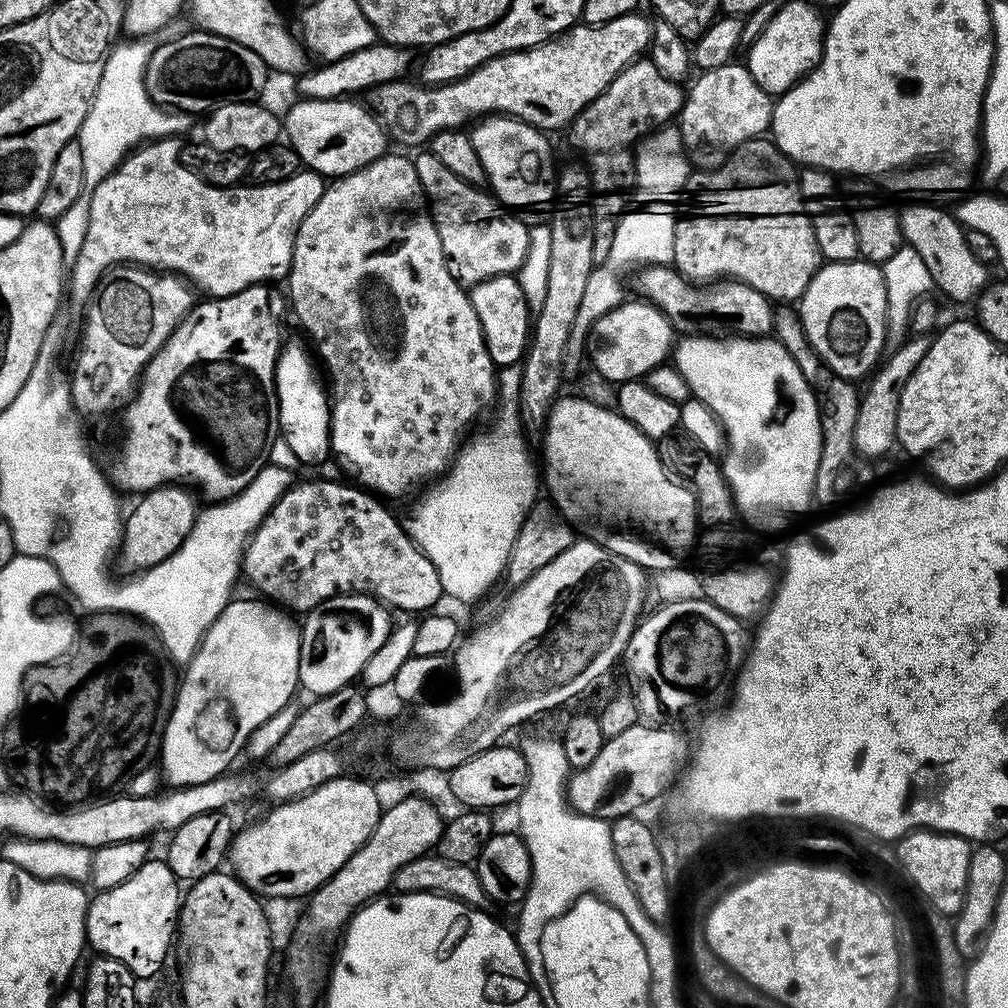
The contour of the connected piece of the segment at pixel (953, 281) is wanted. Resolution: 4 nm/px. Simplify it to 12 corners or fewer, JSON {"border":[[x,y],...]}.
{"border":[[900,208],[903,243],[964,304],[990,283],[951,211]]}

